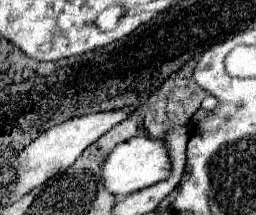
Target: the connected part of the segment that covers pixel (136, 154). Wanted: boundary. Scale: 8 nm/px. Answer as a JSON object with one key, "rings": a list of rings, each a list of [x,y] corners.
{"rings":[[[132,137],[124,143],[118,143],[112,153],[102,163],[102,183],[108,193],[116,197],[126,197],[134,191],[150,187],[170,175],[170,159],[162,139],[150,137]]]}

